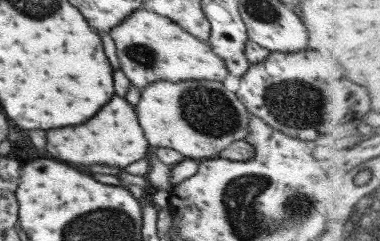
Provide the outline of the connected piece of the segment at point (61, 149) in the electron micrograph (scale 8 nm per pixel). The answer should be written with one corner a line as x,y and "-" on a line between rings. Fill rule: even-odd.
113,96
107,106
103,106
89,122
81,126
65,126
47,132
47,152
53,158
67,160
71,164
107,164
111,168
125,168
147,156
147,138
137,122
133,106
121,98

